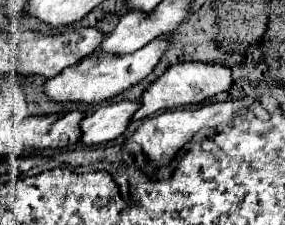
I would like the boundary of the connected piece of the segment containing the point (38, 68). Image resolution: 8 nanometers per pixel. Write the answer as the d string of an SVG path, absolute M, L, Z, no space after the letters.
M81 27L75 31L53 33L53 35L25 31L21 35L19 49L17 49L17 57L19 57L17 69L25 75L45 75L47 79L51 79L51 77L59 75L65 67L71 67L77 61L81 61L83 57L87 57L89 53L97 51L103 39L105 39L105 35L97 27Z

